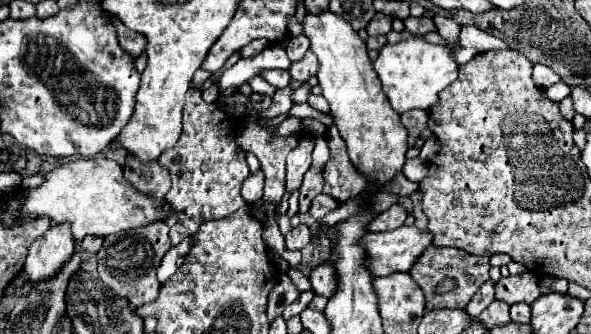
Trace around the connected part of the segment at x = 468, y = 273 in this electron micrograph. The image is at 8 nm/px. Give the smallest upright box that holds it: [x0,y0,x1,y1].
[410,246,490,310]

